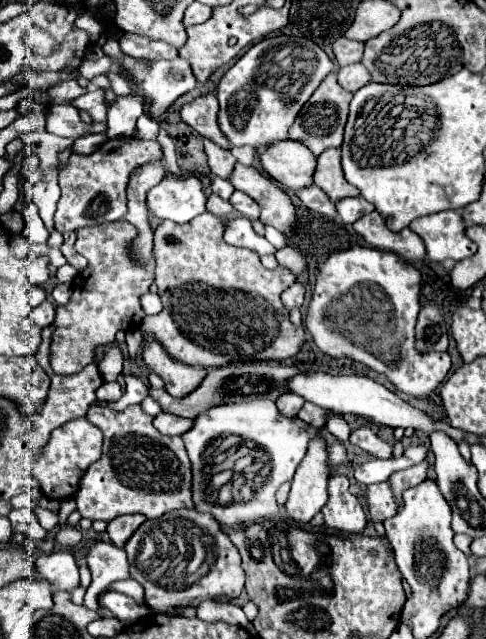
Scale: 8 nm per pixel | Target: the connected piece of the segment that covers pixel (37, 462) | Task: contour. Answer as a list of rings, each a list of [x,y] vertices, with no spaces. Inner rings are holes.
[[[82,417],[78,421],[70,421],[54,429],[48,443],[40,449],[38,455],[30,459],[28,471],[32,477],[38,479],[44,497],[48,497],[50,501],[62,503],[76,495],[82,475],[86,473],[86,467],[92,461],[96,461],[100,453],[102,453],[102,431],[98,431],[98,427],[94,427]]]

